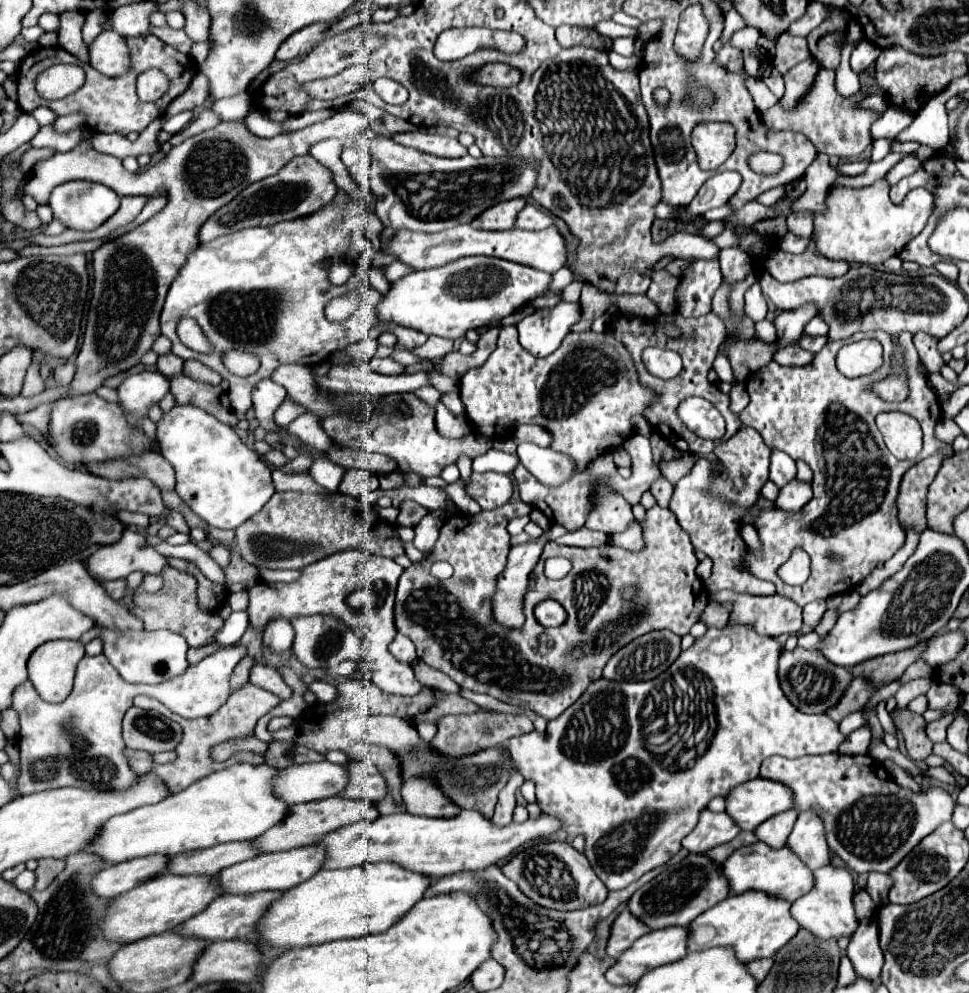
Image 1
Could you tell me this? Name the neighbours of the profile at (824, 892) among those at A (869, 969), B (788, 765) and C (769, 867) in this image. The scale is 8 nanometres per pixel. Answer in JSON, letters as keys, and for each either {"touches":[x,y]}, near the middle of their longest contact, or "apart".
{"A":{"touches":[856,928]},"B":{"touches":[851,871]},"C":{"touches":[809,890]}}

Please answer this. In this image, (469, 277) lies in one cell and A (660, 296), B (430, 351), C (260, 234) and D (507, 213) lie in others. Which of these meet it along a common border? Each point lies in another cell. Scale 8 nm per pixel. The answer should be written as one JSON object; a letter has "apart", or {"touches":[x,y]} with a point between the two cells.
{"A":"apart","B":{"touches":[441,336]},"C":{"touches":[396,323]},"D":"apart"}

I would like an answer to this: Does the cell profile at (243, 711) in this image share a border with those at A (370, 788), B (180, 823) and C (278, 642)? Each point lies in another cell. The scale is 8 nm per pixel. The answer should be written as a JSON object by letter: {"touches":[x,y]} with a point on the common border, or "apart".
{"A":"apart","B":{"touches":[215,772]},"C":"apart"}

